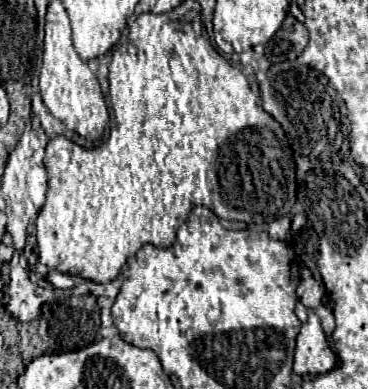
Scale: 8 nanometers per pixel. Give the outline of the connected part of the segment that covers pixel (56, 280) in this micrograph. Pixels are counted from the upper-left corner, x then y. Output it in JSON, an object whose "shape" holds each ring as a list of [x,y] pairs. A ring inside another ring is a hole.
{"shape":[[[57,270],[50,271],[49,276],[47,276],[47,280],[49,280],[49,282],[56,288],[60,289],[69,289],[74,287],[75,284],[71,276],[65,276],[65,274]]]}

